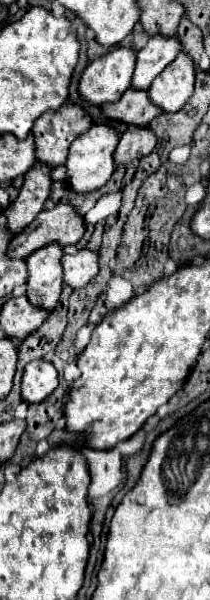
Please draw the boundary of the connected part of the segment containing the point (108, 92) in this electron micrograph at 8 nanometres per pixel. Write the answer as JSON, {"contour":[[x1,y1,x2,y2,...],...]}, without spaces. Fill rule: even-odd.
{"contour":[[116,47,108,55,92,61,78,83,78,93,88,105,114,103,130,87,136,65,136,51,130,47]]}

